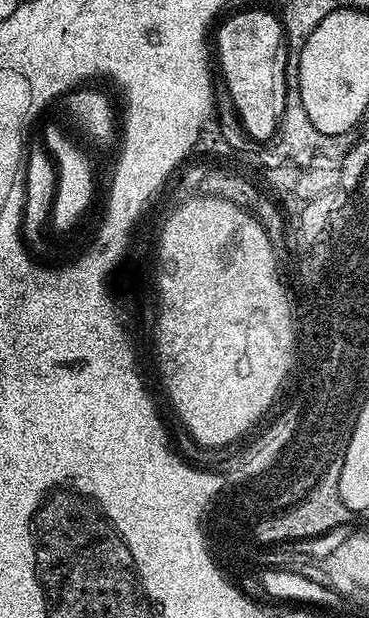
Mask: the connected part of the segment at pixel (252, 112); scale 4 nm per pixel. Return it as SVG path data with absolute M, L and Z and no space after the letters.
M226 19L217 32L217 56L221 59L225 88L233 99L244 133L258 142L270 141L278 133L286 106L284 27L277 29L277 36L241 36L237 24Z

